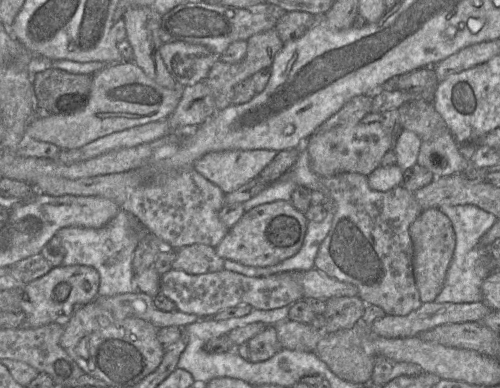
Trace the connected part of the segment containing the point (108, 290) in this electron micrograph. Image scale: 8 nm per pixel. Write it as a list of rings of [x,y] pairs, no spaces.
[[[120,210],[113,219],[101,228],[64,227],[56,233],[65,249],[65,257],[61,266],[85,265],[96,269],[100,275],[98,296],[139,292],[134,283],[132,261],[135,249],[146,233],[149,232],[138,218],[123,210]]]

